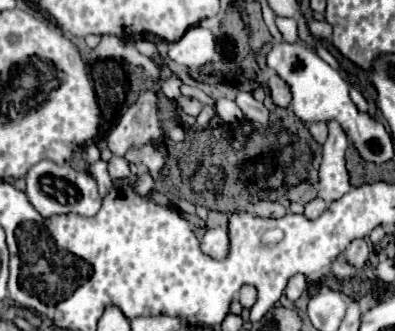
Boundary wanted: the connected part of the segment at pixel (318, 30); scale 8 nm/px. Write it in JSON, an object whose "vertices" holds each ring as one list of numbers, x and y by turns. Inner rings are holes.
{"vertices":[[310,20,310,32,312,32,312,35,319,39,319,40,328,40,331,37,331,34,333,32,333,28,328,22,326,21,318,21,318,20]]}

